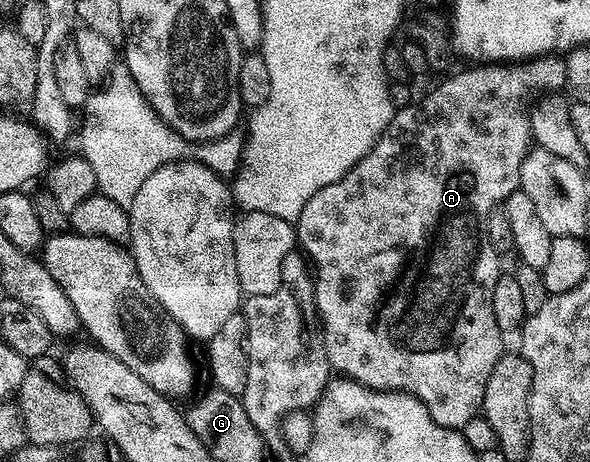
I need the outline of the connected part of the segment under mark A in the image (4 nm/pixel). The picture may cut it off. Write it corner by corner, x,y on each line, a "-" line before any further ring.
556,54
534,58
519,66
468,66
465,72
446,77
421,100
419,97
410,106
395,109
392,120
374,147
349,172
342,174
338,182
322,186
322,190
318,190
318,194
302,206
302,214
294,221
295,239
314,273
314,312
324,331
324,353
333,373
355,380
366,388
373,388
375,392
410,394
418,398
426,410
430,410
430,418
434,418
434,422
443,428
462,430
466,422
481,415
486,398
486,381
490,379
494,366
498,366
498,358
506,351
505,333
500,332
498,322
494,322
494,282
498,282
502,275
502,256
494,250
494,246
490,246
486,222
490,210
501,207
504,199
520,187
522,162
534,144
528,103
535,96
543,97
555,93
560,87
563,89
567,83
566,63

